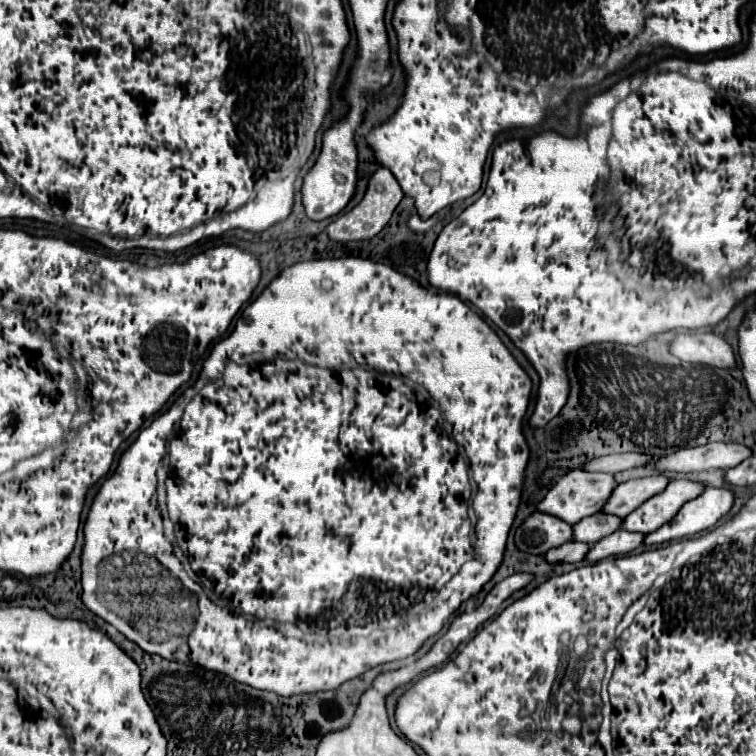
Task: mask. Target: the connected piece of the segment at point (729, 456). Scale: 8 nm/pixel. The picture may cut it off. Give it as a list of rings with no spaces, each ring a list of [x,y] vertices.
[[[714,442],[708,446],[678,450],[670,456],[662,456],[656,464],[658,470],[672,470],[672,472],[704,472],[704,470],[728,470],[744,462],[752,456],[752,450],[744,444],[734,442]]]

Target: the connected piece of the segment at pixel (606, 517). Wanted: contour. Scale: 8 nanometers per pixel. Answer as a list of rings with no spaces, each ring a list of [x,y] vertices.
[[[600,512],[596,516],[588,516],[588,518],[580,520],[578,524],[574,524],[574,534],[576,534],[574,540],[596,544],[604,536],[614,534],[620,528],[622,528],[622,518]]]

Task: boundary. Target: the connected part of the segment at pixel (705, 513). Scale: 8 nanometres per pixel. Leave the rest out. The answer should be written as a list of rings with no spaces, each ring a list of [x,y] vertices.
[[[708,488],[694,502],[686,502],[684,508],[676,514],[676,518],[664,524],[660,530],[646,534],[644,544],[664,544],[670,540],[678,540],[684,536],[698,534],[702,530],[712,528],[722,516],[730,512],[734,506],[734,494],[728,488]]]

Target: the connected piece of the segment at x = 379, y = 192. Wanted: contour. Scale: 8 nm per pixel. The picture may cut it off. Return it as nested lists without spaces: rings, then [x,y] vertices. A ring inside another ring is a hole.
[[[380,168],[368,182],[368,190],[362,198],[362,202],[352,208],[350,212],[338,216],[330,226],[328,226],[328,236],[330,240],[336,240],[336,242],[350,242],[350,240],[370,240],[374,238],[386,224],[388,220],[392,218],[392,212],[396,210],[396,206],[400,204],[400,200],[404,198],[404,192],[398,184],[398,180],[394,178],[394,174],[386,168]]]

